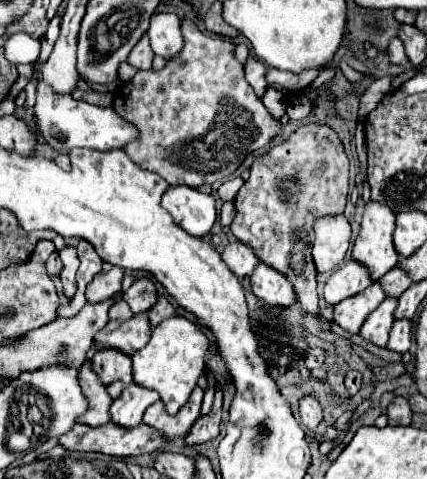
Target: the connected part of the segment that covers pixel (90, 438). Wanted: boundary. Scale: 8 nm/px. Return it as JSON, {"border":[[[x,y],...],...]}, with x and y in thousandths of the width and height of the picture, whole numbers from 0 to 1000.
{"border":[[[180,883],[162,904],[152,904],[138,925],[166,942],[227,942],[227,946],[251,946],[251,950],[269,950],[269,954],[307,954],[307,950],[330,950],[330,946],[358,946],[386,929],[396,929],[400,921],[377,908],[377,900],[368,900],[363,891],[349,891],[344,883],[326,883],[311,896],[283,891],[274,883],[251,883],[237,891],[208,891],[199,883]]]}

